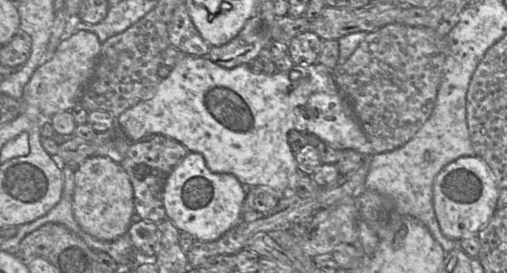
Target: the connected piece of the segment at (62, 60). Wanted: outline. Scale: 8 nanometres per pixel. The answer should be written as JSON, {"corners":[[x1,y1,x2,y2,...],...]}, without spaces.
{"corners":[[87,30,76,31,61,40,52,57,36,68,25,85,20,99,20,113,41,126,51,122,56,113,71,111,92,77,101,45,98,37]]}

